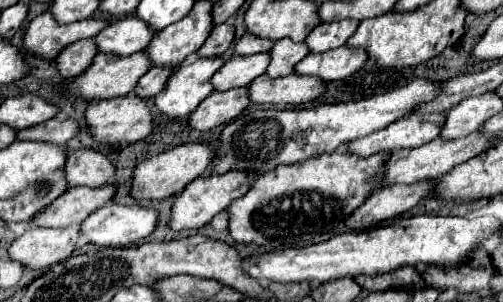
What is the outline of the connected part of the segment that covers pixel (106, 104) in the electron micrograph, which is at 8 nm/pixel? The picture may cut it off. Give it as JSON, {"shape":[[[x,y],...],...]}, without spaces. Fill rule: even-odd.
{"shape":[[[134,94],[92,102],[86,108],[86,118],[90,124],[90,132],[98,142],[138,142],[152,132],[152,110],[148,106],[148,98],[140,98]]]}

